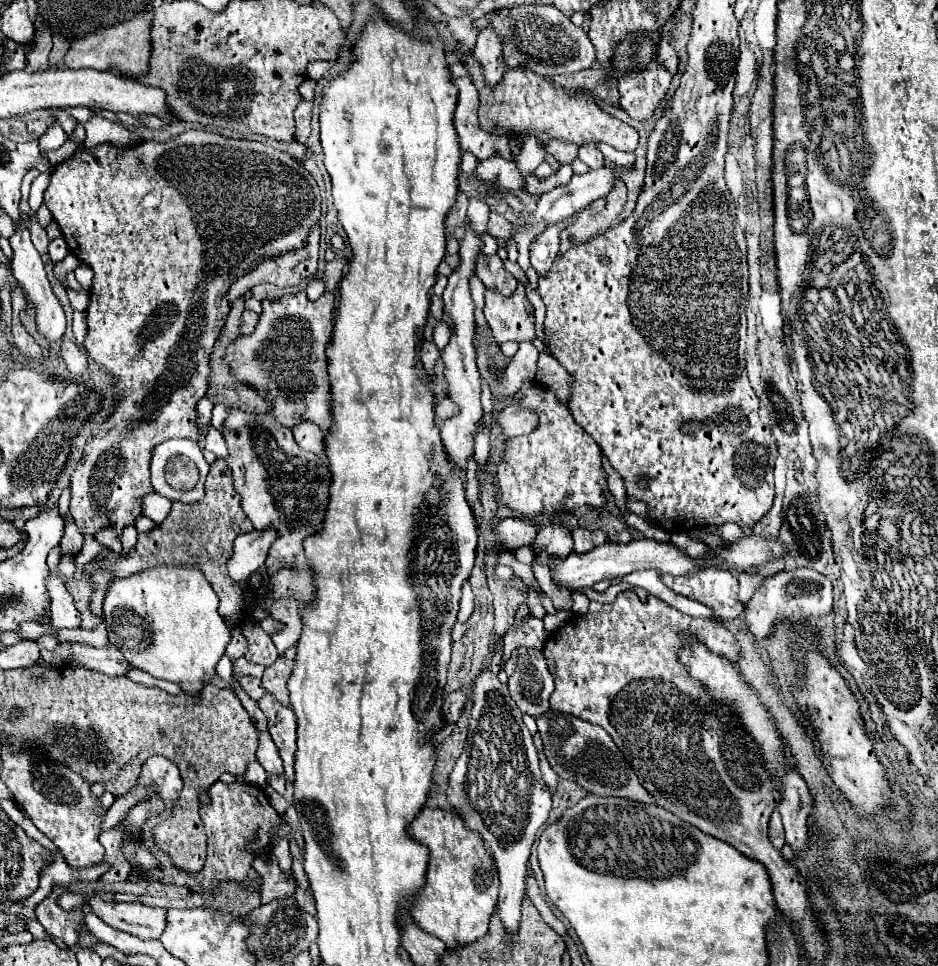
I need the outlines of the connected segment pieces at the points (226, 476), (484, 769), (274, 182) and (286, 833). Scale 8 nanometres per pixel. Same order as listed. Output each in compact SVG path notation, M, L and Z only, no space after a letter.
M216 460L210 466L210 474L206 480L206 496L202 502L198 502L198 504L174 502L166 520L162 524L154 526L150 532L138 534L138 542L128 554L122 556L122 554L108 552L104 548L98 552L98 556L100 556L98 562L92 560L82 568L80 580L66 582L66 588L74 598L76 610L82 616L80 628L94 630L104 620L102 614L96 616L90 612L90 602L92 602L90 580L98 570L112 574L112 580L120 580L120 578L128 578L132 574L140 574L154 566L194 566L194 568L198 568L220 598L220 606L218 606L220 616L226 620L232 620L234 624L240 626L244 622L244 618L254 612L252 608L256 608L260 604L262 596L266 596L266 592L258 592L258 588L250 588L250 582L238 584L226 572L226 562L232 558L236 536L244 534L244 532L252 532L252 530L254 530L254 526L242 510L240 494L236 494L236 490L234 490L232 470L228 468L228 464L224 460Z
M488 670L474 680L472 702L466 744L450 772L446 796L450 806L462 816L466 828L480 834L490 850L500 876L496 914L500 916L506 934L514 936L520 928L530 848L536 830L548 820L552 794L542 778L532 734L522 722L522 712L510 698L508 686Z
M188 130L180 134L176 140L158 144L158 142L142 142L132 148L118 148L112 144L100 144L92 150L78 148L78 152L58 164L52 170L50 186L44 194L44 204L52 212L52 218L58 222L64 240L74 256L78 256L84 264L88 264L94 270L94 282L90 290L90 306L86 310L88 314L88 336L84 342L84 348L88 356L114 378L114 392L118 394L118 402L114 404L114 412L98 424L92 438L86 442L86 448L82 452L80 462L76 464L76 470L70 478L72 488L72 502L70 502L70 514L80 528L82 534L96 534L102 526L116 526L118 534L126 524L134 524L134 518L140 514L138 498L154 492L150 484L150 454L154 446L158 446L164 440L170 438L190 438L198 440L198 424L196 424L196 402L206 394L208 390L208 378L210 378L210 354L214 348L216 338L220 336L220 330L228 316L228 302L226 292L234 280L240 276L252 272L260 262L268 258L276 258L284 252L300 250L306 246L308 234L314 224L320 220L320 190L312 174L294 158L288 154L266 146L262 142L252 140L236 140L226 138L214 132L206 130Z
M216 782L208 790L210 802L200 804L200 818L206 828L206 838L208 838L208 856L206 856L206 866L198 874L180 874L176 868L164 866L164 868L136 868L132 870L134 880L146 880L146 882L160 882L160 884L176 884L176 886L186 886L190 892L196 894L216 894L220 892L220 882L232 880L240 884L254 884L256 890L262 886L262 876L254 870L252 862L256 856L264 854L266 846L270 846L270 838L274 834L290 840L290 826L282 822L278 812L270 806L268 796L264 790L250 786L250 784L224 784Z

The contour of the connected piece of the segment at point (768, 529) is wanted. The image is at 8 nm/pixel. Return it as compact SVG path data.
M776 496L772 508L770 508L770 510L766 512L766 516L753 527L753 534L778 536L778 530L780 530L780 510L782 510L782 498Z

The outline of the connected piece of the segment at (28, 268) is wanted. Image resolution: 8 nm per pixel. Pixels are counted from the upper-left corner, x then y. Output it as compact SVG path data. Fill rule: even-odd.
M18 228L16 234L10 238L10 244L14 248L14 258L12 258L12 270L14 270L14 278L18 280L18 284L22 286L28 302L34 306L36 310L36 326L38 326L38 334L46 340L46 342L56 342L62 340L64 332L66 332L66 318L64 318L64 310L58 302L58 298L52 292L52 286L46 278L46 270L44 270L44 262L40 258L40 254L36 252L36 248L30 242L30 234L26 228Z

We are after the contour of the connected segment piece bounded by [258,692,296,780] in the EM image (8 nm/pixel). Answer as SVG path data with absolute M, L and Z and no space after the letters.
M270 692L258 700L260 710L268 718L268 732L272 734L274 744L280 750L284 760L284 772L288 780L294 780L294 752L296 752L296 716L294 712L280 704Z

